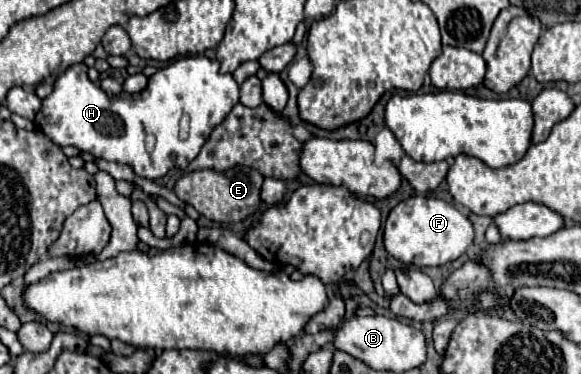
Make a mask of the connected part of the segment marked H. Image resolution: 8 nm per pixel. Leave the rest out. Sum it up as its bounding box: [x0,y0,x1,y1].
[35,56,239,180]

